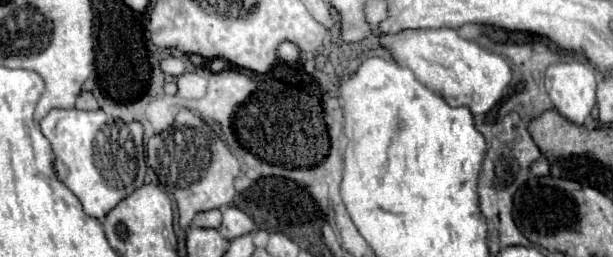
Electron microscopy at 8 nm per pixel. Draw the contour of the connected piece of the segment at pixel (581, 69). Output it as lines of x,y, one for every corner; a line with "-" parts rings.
556,63
546,69
546,91
556,111
582,125
596,105
596,75
588,63

